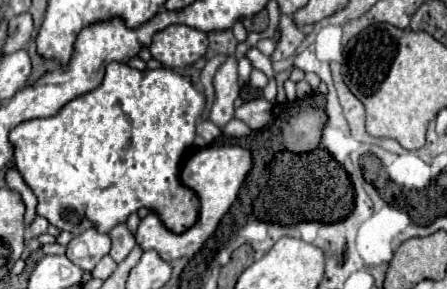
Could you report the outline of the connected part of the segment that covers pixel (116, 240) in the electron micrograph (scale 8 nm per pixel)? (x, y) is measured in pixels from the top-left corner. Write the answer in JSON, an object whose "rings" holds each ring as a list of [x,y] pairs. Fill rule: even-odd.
{"rings":[[[120,223],[116,225],[112,231],[110,231],[110,239],[112,239],[112,249],[110,249],[110,257],[120,263],[128,257],[128,253],[132,251],[132,247],[136,245],[134,241],[134,235],[132,231],[126,227],[126,223]]]}

